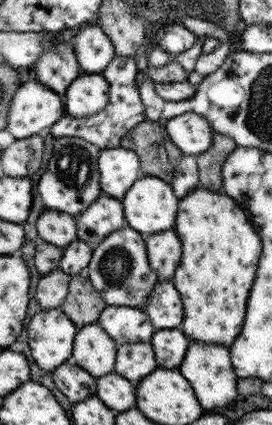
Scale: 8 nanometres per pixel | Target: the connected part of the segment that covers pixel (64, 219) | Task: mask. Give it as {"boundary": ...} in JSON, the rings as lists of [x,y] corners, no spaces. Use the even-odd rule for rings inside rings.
{"boundary":[[[45,208],[38,216],[35,226],[41,240],[60,248],[77,238],[76,217],[57,209]]]}

